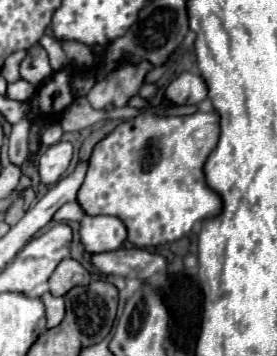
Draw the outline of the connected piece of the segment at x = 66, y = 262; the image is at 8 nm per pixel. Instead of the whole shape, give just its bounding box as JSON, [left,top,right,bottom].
[47,259,91,297]

